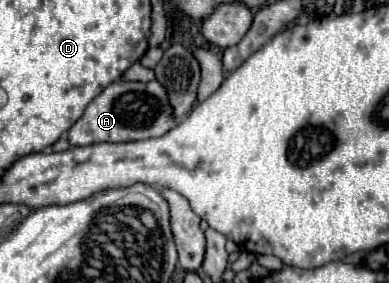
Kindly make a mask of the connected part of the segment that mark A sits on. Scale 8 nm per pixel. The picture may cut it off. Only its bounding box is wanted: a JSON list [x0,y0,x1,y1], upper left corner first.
[69,82,177,146]

